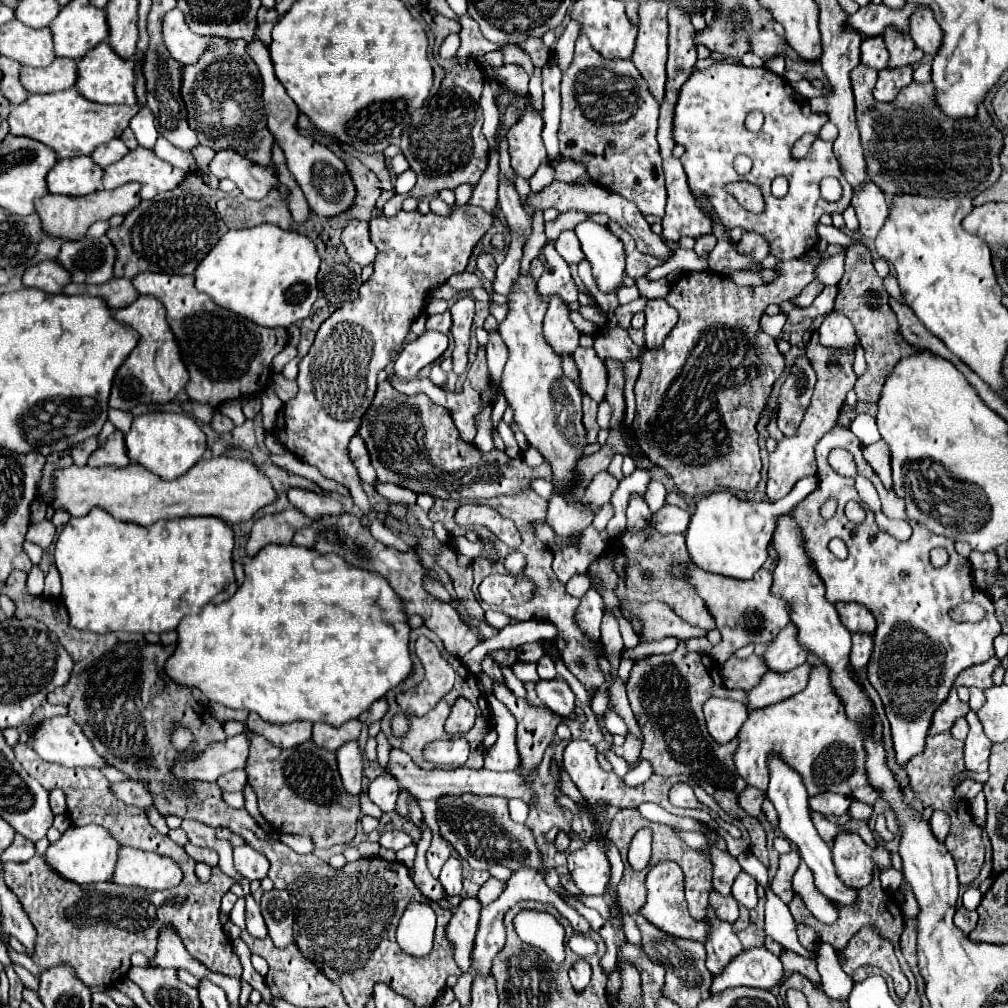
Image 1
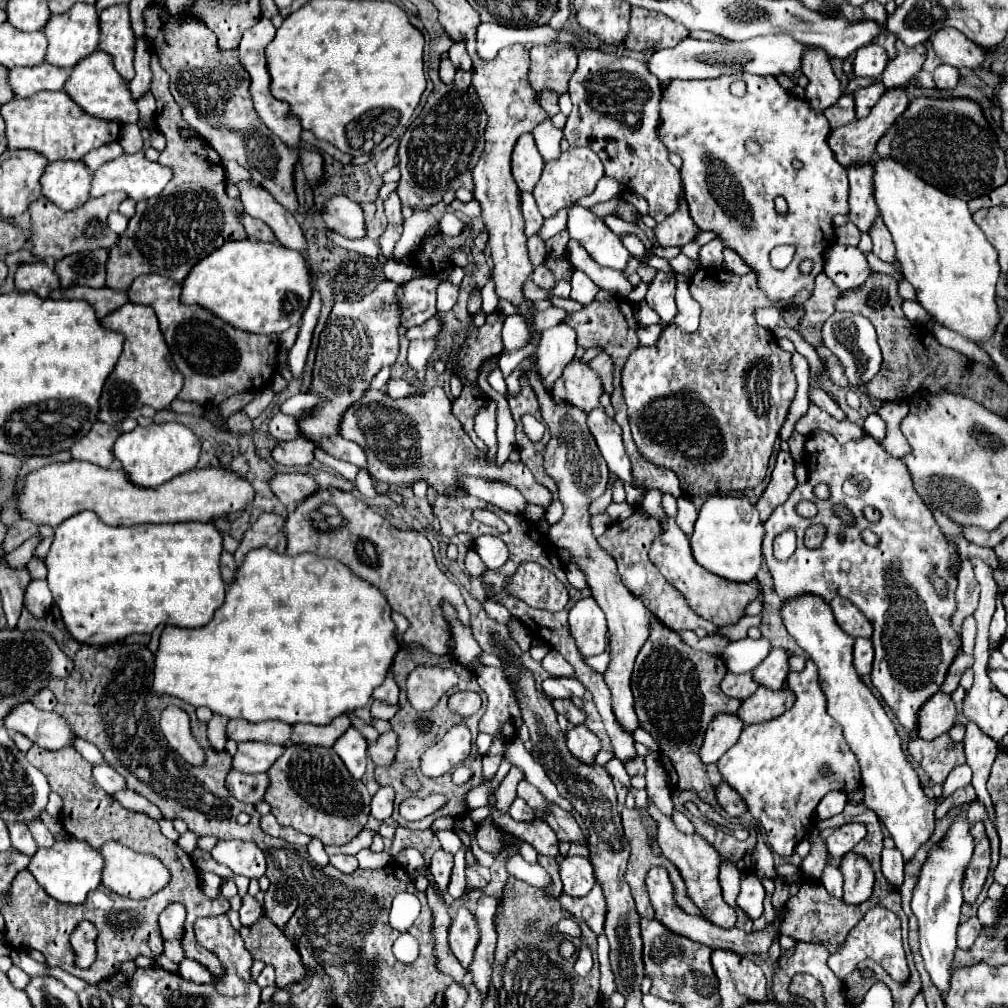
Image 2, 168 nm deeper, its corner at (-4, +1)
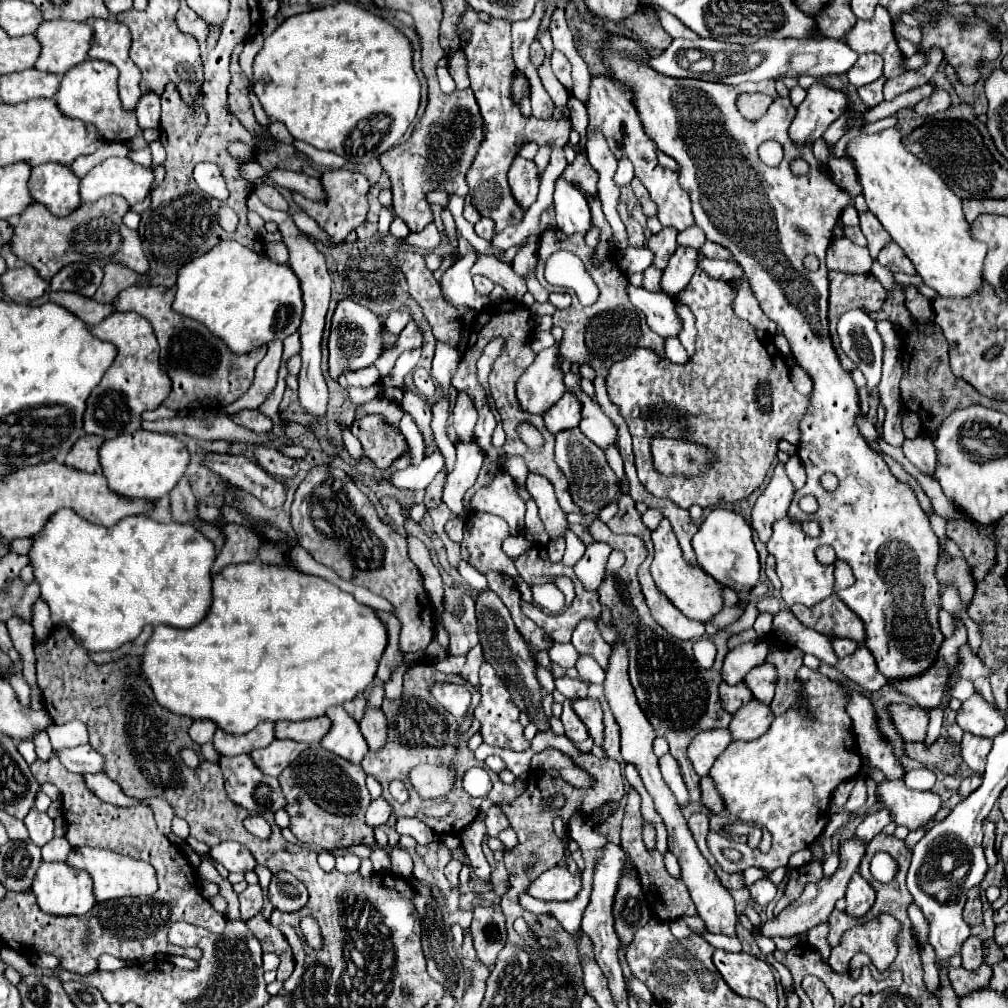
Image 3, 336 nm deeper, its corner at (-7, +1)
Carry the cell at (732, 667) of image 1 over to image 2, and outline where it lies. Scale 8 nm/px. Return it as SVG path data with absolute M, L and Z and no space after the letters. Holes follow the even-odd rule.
M728 672L724 676L724 682L720 682L720 688L724 694L728 694L730 698L736 698L736 700L746 700L748 696L754 694L754 690L758 688L756 682L752 680L752 674L732 674Z

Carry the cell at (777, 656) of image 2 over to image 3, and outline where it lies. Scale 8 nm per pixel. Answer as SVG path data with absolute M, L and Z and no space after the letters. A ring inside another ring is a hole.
M765 662L757 668L753 668L743 682L749 686L749 690L753 692L753 698L761 700L763 704L771 704L773 694L775 694L775 686L777 686L777 670L773 664Z

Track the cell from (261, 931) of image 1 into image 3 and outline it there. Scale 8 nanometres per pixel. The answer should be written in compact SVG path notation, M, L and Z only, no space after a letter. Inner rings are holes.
M255 884L255 886L247 886L245 892L239 894L239 902L241 902L241 920L245 922L247 918L253 918L261 912L263 908L263 892L261 892L261 886Z

